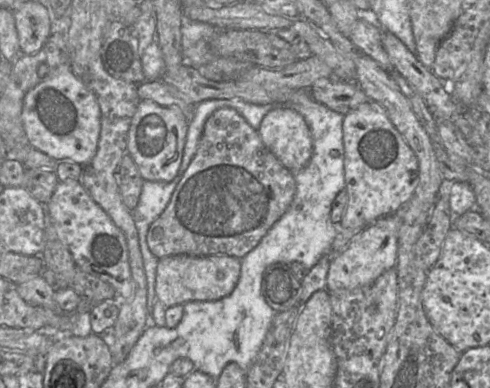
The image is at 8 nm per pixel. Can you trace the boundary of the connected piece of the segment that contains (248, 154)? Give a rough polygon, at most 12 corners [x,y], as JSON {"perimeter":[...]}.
{"perimeter":[[236,110],[150,225],[158,259],[258,245],[296,182]]}

